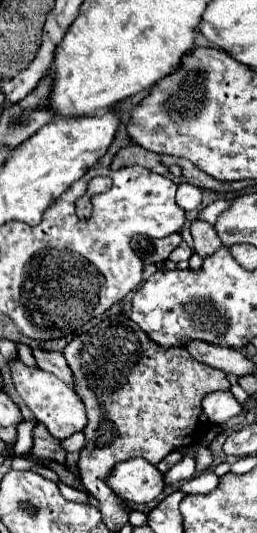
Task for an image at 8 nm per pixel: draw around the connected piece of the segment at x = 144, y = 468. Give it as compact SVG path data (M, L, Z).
M129 459L115 465L107 485L127 503L149 503L165 489L163 475L145 459Z

